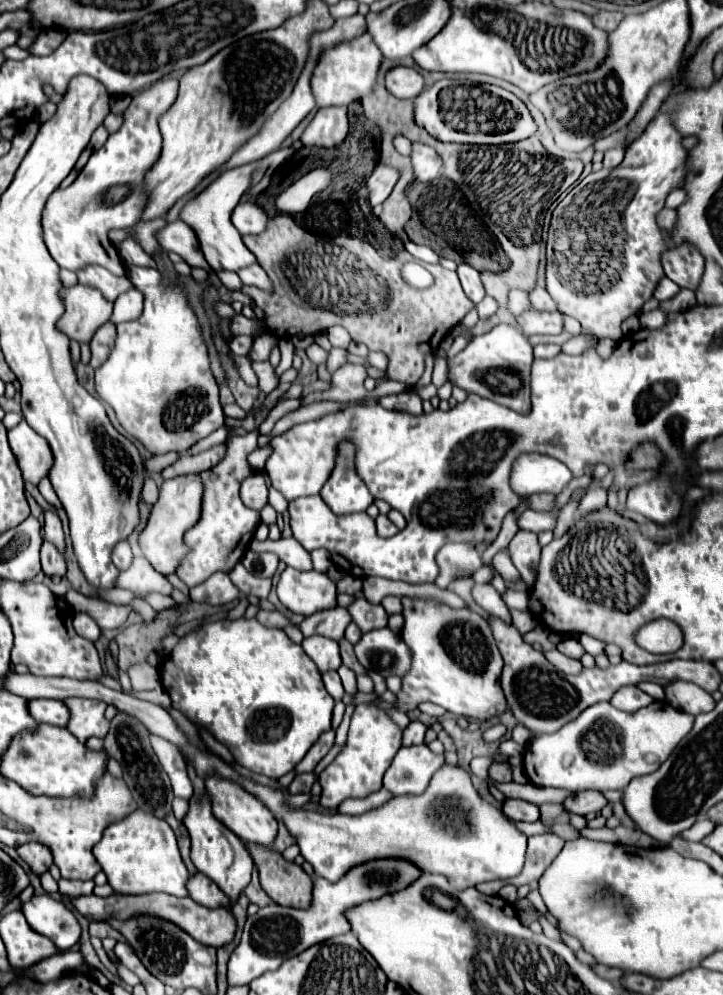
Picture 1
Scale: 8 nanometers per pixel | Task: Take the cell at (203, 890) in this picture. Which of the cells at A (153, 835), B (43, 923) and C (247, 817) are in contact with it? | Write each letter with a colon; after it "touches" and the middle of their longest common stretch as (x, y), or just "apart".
A: touches (187, 886)
B: apart
C: apart

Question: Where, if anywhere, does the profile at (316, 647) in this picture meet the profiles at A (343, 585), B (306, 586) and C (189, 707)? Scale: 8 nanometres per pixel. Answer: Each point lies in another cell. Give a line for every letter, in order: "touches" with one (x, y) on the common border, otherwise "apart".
A: apart
B: apart
C: touches (311, 659)

